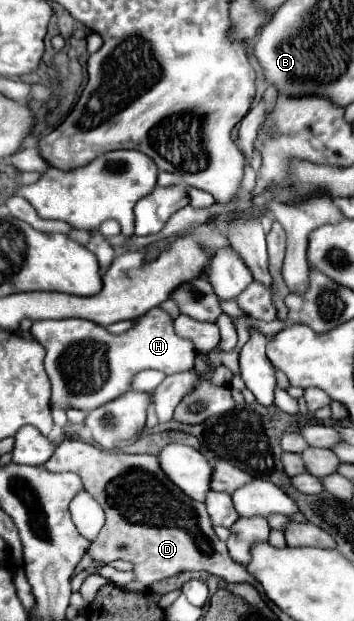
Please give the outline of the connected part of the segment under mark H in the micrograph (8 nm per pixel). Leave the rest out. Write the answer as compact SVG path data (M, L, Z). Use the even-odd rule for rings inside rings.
M155 307L147 311L143 317L135 319L133 327L125 333L109 333L105 327L87 321L87 319L61 319L61 321L35 321L31 327L31 335L35 337L37 343L45 347L45 371L51 379L51 403L67 409L83 409L83 411L93 411L99 405L105 405L123 393L131 389L131 381L139 371L145 369L159 369L165 375L175 375L183 373L187 369L193 369L195 363L195 347L189 339L179 337L173 327L173 317L163 311L161 307Z

